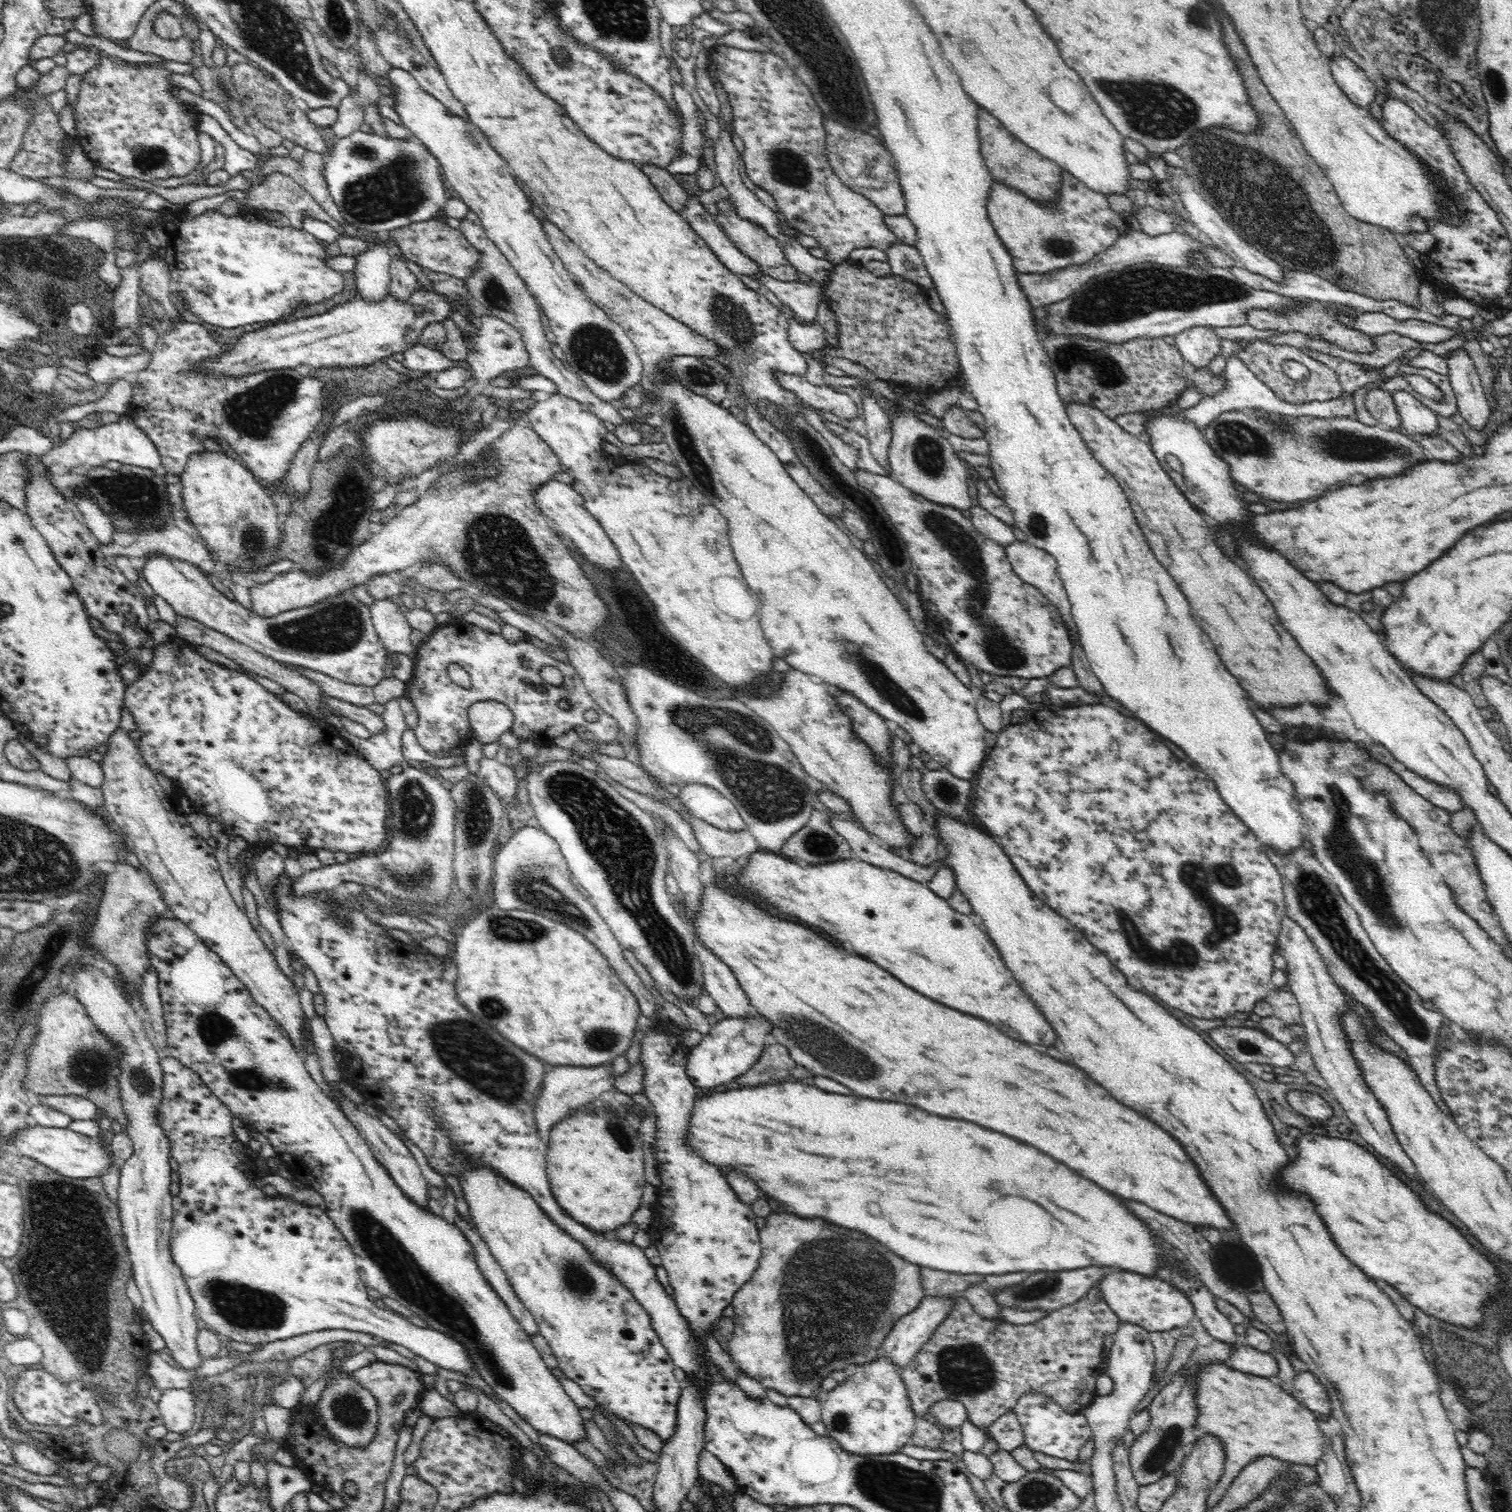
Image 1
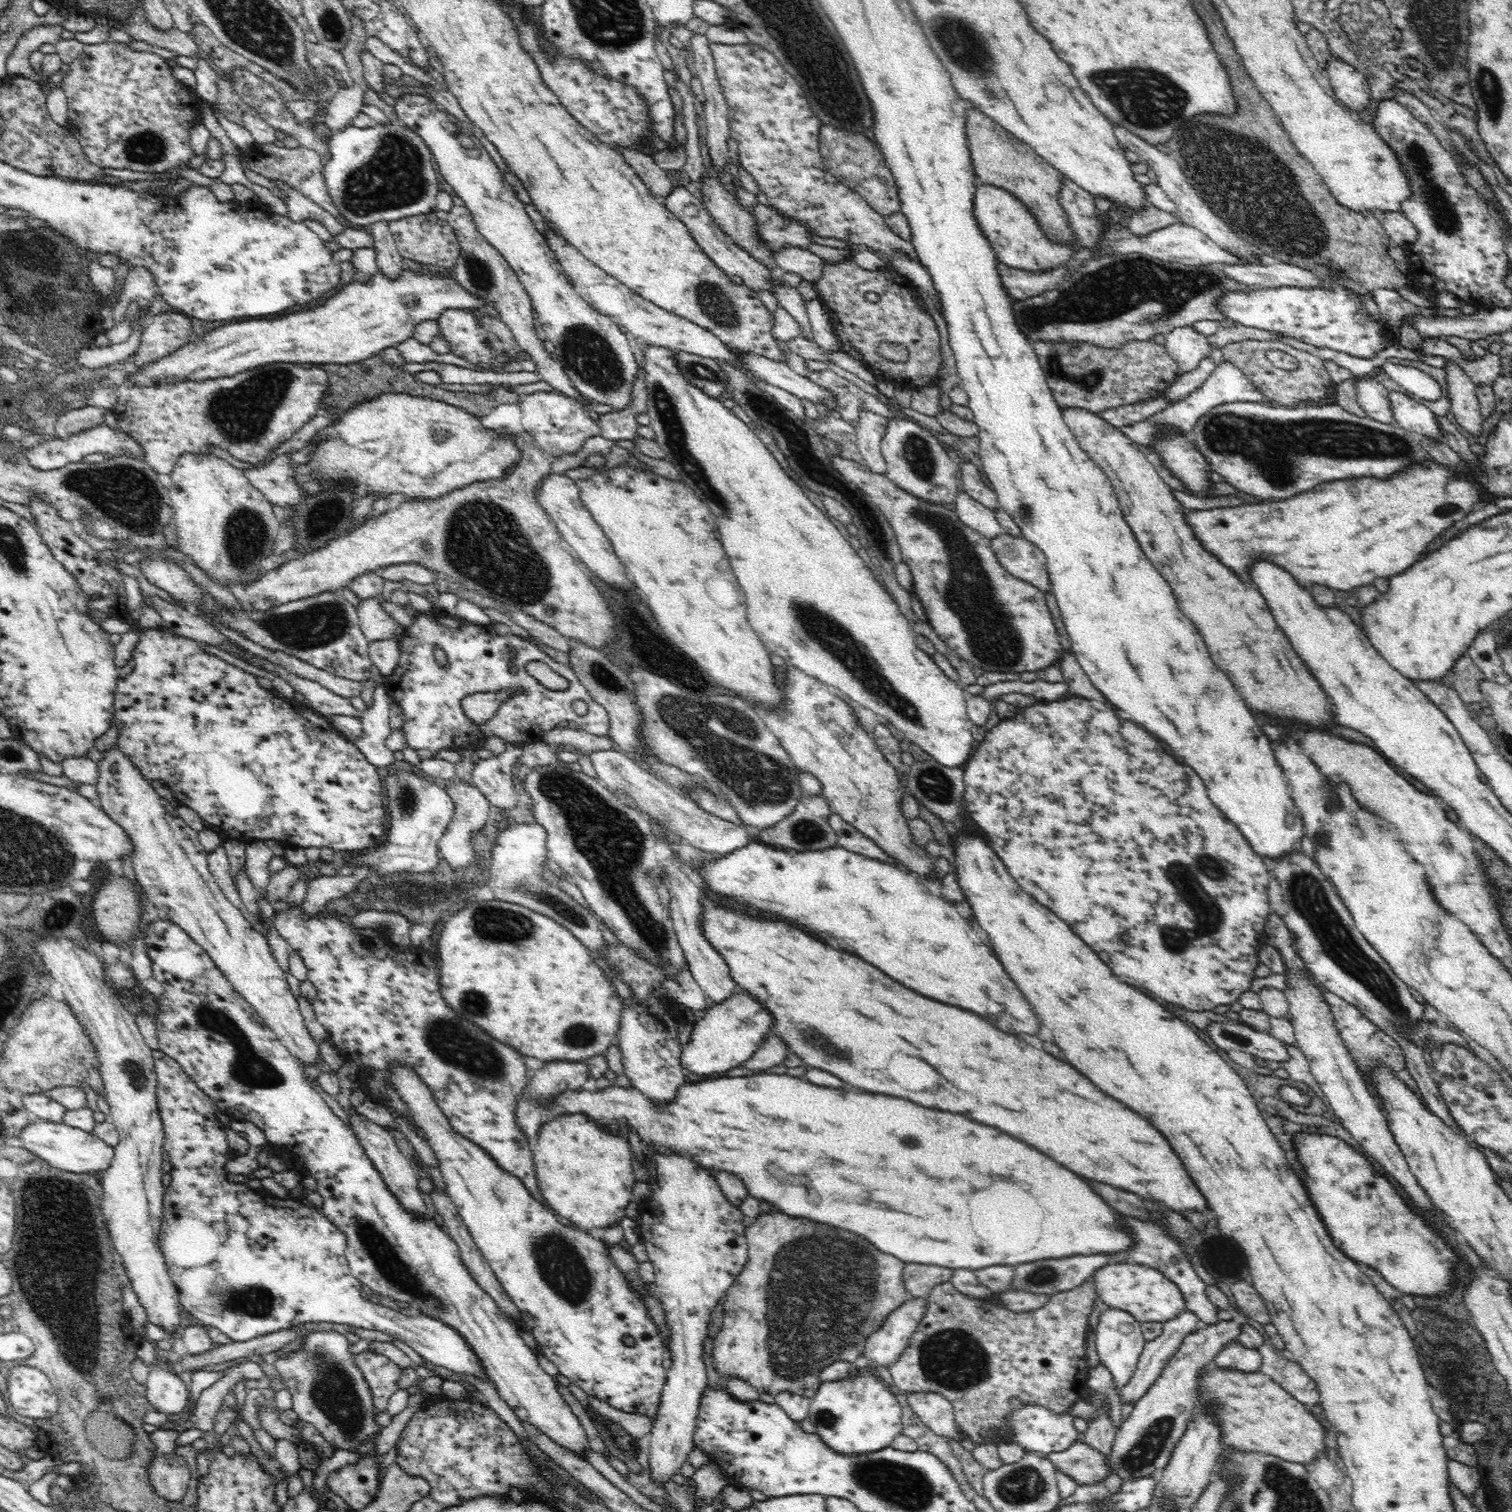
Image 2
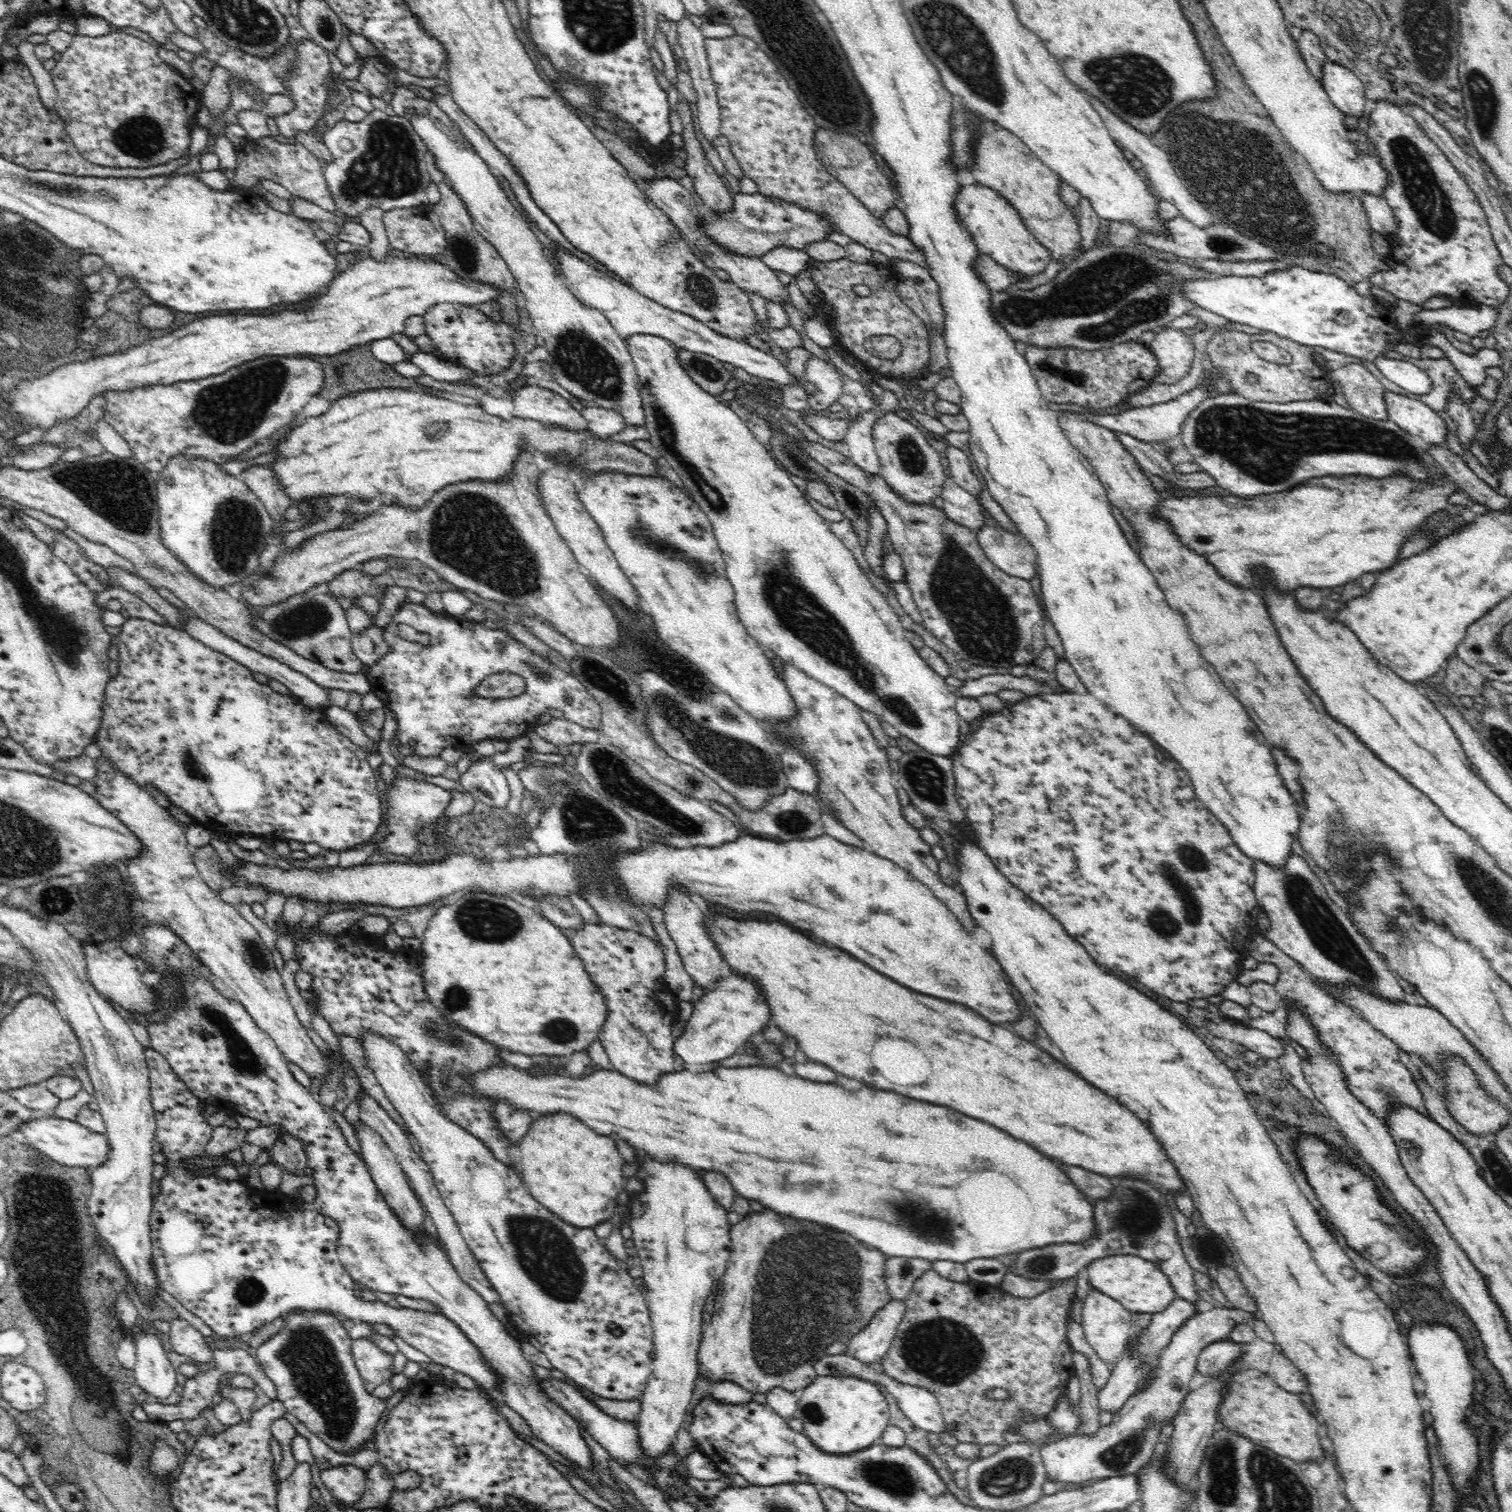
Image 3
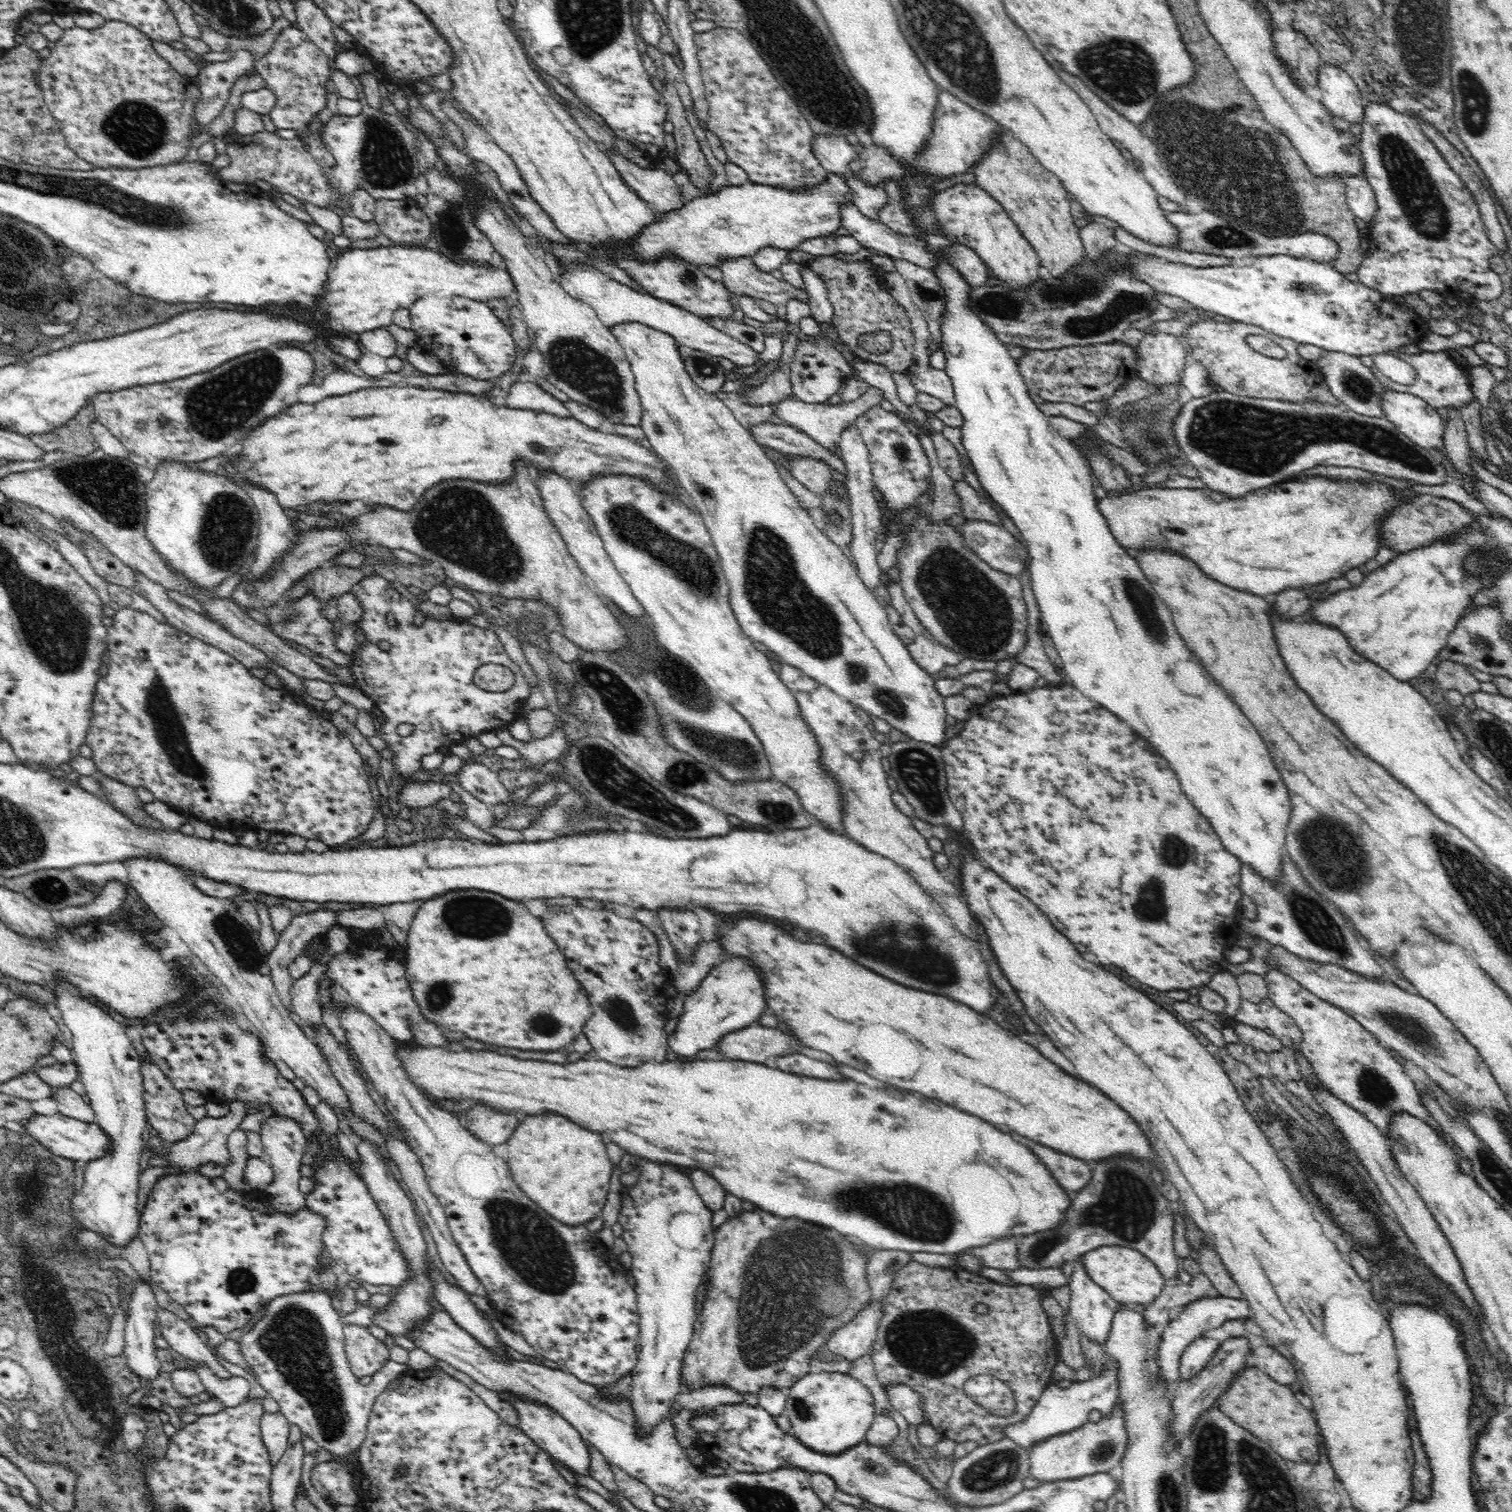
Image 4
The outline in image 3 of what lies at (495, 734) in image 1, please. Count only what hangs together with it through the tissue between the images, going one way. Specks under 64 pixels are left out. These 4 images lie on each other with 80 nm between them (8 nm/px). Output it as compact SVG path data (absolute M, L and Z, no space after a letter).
M498 673L482 681L474 690L474 699L503 699L521 695L525 690L522 677L508 673Z

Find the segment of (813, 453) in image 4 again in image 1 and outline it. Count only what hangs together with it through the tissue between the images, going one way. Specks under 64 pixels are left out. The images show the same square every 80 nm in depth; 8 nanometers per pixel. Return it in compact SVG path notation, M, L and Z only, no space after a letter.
M860 469L856 472L856 479L881 502L907 544L913 564L912 573L918 578L918 594L927 616L937 623L938 631L962 660L991 675L1029 680L1050 678L1059 668L1071 666L1073 644L1058 610L1036 587L1015 574L1005 555L1005 547L986 538L965 512L923 498L893 478Z

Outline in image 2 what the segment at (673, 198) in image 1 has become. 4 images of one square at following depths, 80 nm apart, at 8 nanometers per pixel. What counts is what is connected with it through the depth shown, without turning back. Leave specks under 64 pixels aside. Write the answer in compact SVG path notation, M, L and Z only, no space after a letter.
M620 149L617 151L625 158L625 161L636 171L641 181L653 192L653 194L666 200L676 188L667 175L667 171L662 169L650 155L644 155L638 151L630 149Z

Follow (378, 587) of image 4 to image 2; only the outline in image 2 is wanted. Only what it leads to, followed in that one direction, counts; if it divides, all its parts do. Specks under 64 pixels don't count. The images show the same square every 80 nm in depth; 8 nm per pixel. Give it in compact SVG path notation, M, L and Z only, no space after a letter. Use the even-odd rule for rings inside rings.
M422 613L412 627L405 629L405 634L399 642L400 666L392 676L387 678L393 683L390 689L393 700L404 709L407 722L403 726L403 731L411 748L430 750L434 753L448 749L458 750L488 740L492 734L502 736L508 743L524 742L527 745L540 741L544 734L555 728L570 726L570 722L576 722L580 715L574 711L572 704L576 700L586 702L586 700L593 699L571 666L558 663L538 649L530 640L516 635L501 636L496 633L494 626L473 625L460 616L441 617L437 614L429 616ZM529 662L546 662L552 670L555 670L562 678L566 678L570 686L567 689L547 688L528 673L526 665ZM477 692L506 693L507 699L504 700L499 713L495 716L493 726L478 729L464 715L462 700Z

